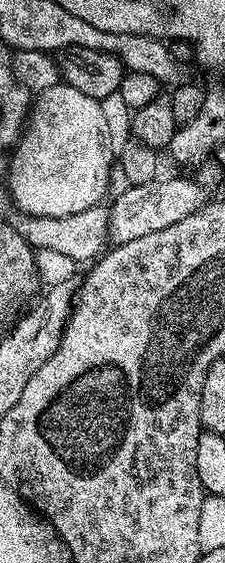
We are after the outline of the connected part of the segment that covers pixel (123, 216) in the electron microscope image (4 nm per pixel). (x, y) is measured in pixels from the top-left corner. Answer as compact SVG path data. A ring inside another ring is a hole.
M168 177L157 179L141 185L130 185L122 194L114 197L113 205L108 209L108 238L112 245L130 243L130 239L142 239L142 235L150 235L150 231L163 231L165 227L186 219L186 215L194 215L206 204L204 189L196 181L188 177Z

